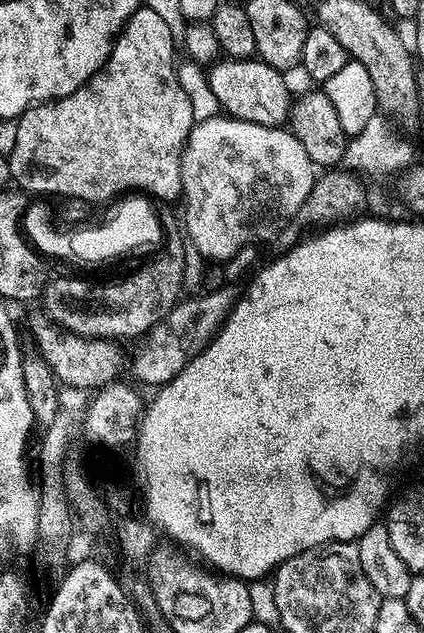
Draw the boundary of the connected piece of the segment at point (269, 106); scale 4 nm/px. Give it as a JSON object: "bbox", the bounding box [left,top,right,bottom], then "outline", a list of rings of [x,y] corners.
{"bbox":[208,57,291,127],"outline":[[[225,57],[220,61],[214,62],[208,68],[208,71],[209,91],[213,94],[214,101],[219,106],[225,107],[224,114],[226,116],[234,119],[242,119],[243,121],[251,121],[255,125],[267,125],[268,127],[280,127],[288,120],[291,94],[289,95],[289,87],[285,84],[286,76],[282,72],[276,71],[271,65],[262,63],[256,57],[247,59],[231,59]]]}

